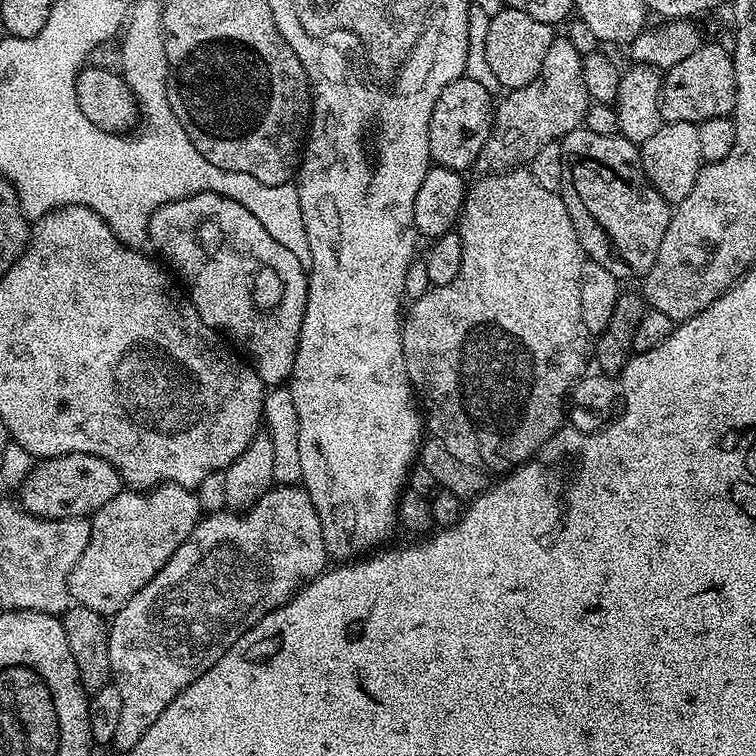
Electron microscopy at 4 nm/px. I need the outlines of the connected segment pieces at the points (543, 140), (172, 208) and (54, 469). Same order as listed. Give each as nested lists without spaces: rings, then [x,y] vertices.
[[[567,38],[553,39],[546,58],[542,58],[542,70],[530,86],[513,88],[504,101],[497,103],[492,118],[492,133],[486,138],[480,156],[475,162],[484,174],[506,172],[513,168],[531,165],[534,154],[542,146],[563,141],[570,130],[581,127],[590,105],[583,81],[584,56]]]
[[[213,192],[194,194],[193,196],[187,196],[181,200],[175,200],[169,204],[162,205],[162,207],[148,219],[148,240],[150,244],[153,244],[153,246],[172,263],[173,269],[171,268],[171,271],[175,273],[177,277],[180,275],[181,278],[188,283],[189,289],[187,288],[186,295],[198,310],[202,322],[206,322],[206,326],[210,326],[216,332],[227,337],[237,349],[244,348],[245,353],[243,352],[243,355],[247,357],[252,367],[255,368],[258,378],[265,386],[283,385],[292,374],[294,358],[298,350],[298,342],[300,341],[300,331],[302,330],[302,318],[306,314],[308,273],[298,262],[298,258],[294,258],[294,254],[290,254],[290,250],[286,250],[286,246],[281,246],[279,242],[274,242],[274,238],[270,238],[269,232],[262,227],[262,222],[258,222],[258,218],[254,218],[254,214],[250,214],[250,210],[246,210],[246,206],[242,206],[222,194],[214,194]]]
[[[71,452],[41,459],[18,489],[18,500],[30,514],[47,520],[88,518],[122,491],[118,470],[97,456]]]

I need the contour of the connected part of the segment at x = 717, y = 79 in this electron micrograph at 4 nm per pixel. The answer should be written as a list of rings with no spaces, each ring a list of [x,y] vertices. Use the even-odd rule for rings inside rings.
[[[704,42],[682,62],[663,73],[660,81],[660,119],[670,124],[690,122],[697,125],[710,118],[731,117],[735,97],[732,54],[722,50],[718,43]]]

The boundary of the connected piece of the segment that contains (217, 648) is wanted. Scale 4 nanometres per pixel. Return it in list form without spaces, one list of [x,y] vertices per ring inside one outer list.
[[[281,484],[269,488],[268,492],[262,494],[262,498],[258,498],[258,502],[254,502],[254,506],[247,510],[216,510],[205,515],[196,523],[194,530],[186,538],[186,542],[178,546],[178,550],[182,550],[182,574],[174,580],[170,576],[164,576],[158,582],[158,594],[148,604],[148,616],[142,616],[142,624],[140,624],[142,630],[152,630],[152,634],[142,636],[142,654],[134,654],[134,662],[142,662],[142,672],[152,674],[152,690],[156,690],[154,722],[158,722],[158,714],[162,714],[162,710],[166,710],[166,706],[170,706],[170,702],[174,702],[174,698],[178,698],[178,694],[182,694],[182,690],[190,686],[190,682],[202,678],[202,674],[206,674],[206,670],[210,670],[210,666],[214,666],[214,662],[218,662],[218,658],[222,658],[222,654],[226,654],[226,650],[230,650],[230,646],[234,646],[234,642],[238,642],[238,638],[242,638],[246,630],[250,630],[259,620],[266,618],[266,614],[281,608],[308,581],[316,579],[330,564],[326,542],[322,538],[322,522],[318,518],[318,510],[314,510],[314,502],[310,500],[308,491],[303,486],[294,484]]]

